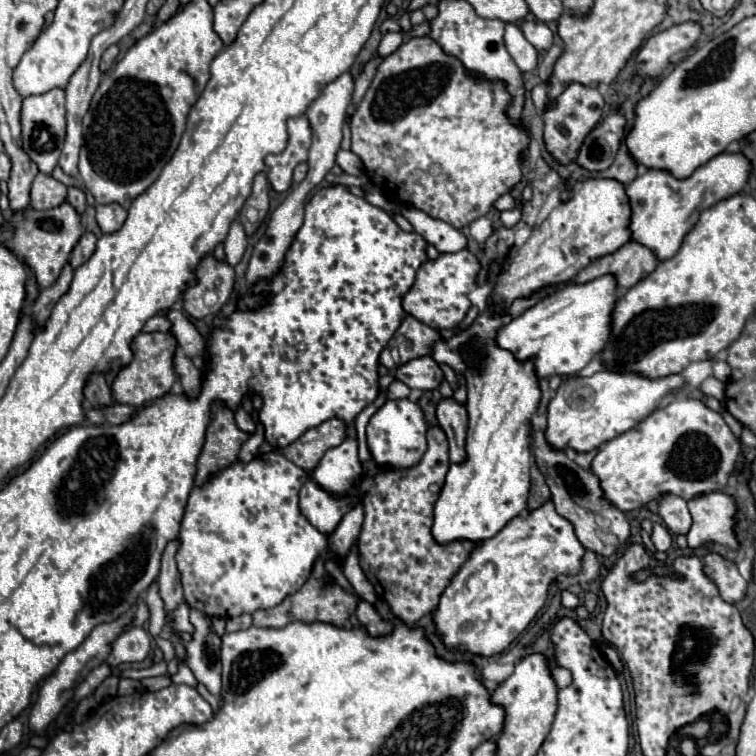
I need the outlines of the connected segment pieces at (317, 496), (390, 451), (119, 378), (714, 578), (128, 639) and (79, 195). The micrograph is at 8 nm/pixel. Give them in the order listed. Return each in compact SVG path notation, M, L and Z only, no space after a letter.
M307 480L299 492L299 510L321 534L329 536L349 510L349 496L335 498Z
M387 400L367 424L367 444L377 464L385 466L413 466L427 450L425 442L427 424L421 408L411 400Z
M143 332L135 338L131 348L133 348L133 360L129 366L125 366L117 372L111 392L113 392L115 402L141 408L145 404L151 404L155 398L169 394L173 384L177 382L177 374L175 374L175 366L173 366L177 340L171 332L151 332L151 334Z
M707 552L701 558L701 562L703 562L705 576L711 582L715 582L725 602L739 602L743 598L747 582L741 578L741 574L737 572L737 566L731 560L723 558L717 552Z
M133 626L129 628L127 632L123 632L117 640L115 640L115 646L107 658L107 664L111 668L119 666L119 664L131 664L131 662L143 662L147 658L151 650L151 638L149 634L139 628L139 626Z
M69 188L67 202L69 202L69 204L71 204L79 214L85 214L87 202L85 202L85 194L83 194L83 190L79 190L79 188Z

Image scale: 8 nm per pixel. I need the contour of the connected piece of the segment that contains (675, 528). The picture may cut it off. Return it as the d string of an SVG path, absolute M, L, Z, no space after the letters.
M661 494L659 498L655 498L647 504L647 510L661 516L665 526L673 534L687 534L687 530L691 526L691 514L687 510L687 502L679 496Z

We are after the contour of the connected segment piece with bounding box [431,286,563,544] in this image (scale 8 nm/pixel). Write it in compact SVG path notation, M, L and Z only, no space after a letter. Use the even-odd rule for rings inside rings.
M563 286L541 290L531 298L515 300L505 316L491 316L483 312L463 334L455 334L449 340L437 340L431 346L431 358L435 362L449 364L453 370L463 372L467 378L467 412L469 412L469 430L465 440L465 460L451 464L445 486L435 502L435 520L433 520L433 538L437 544L451 542L483 542L493 538L505 524L527 510L529 496L529 468L531 468L531 416L537 410L541 390L531 362L517 362L511 352L501 350L495 344L495 332L537 300L549 292L561 290ZM477 340L485 358L481 360L481 374L469 368L469 362L475 358L459 358L459 348Z

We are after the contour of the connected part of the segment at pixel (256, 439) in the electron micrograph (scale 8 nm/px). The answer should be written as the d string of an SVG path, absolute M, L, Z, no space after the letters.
M261 432L253 434L253 436L243 444L243 448L241 448L241 452L239 452L239 460L241 460L241 462L251 462L251 460L257 456L257 450L259 450L261 444L263 444L263 434L261 434Z

